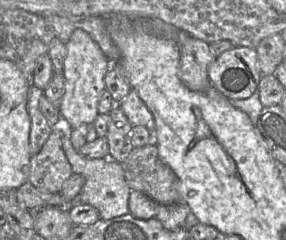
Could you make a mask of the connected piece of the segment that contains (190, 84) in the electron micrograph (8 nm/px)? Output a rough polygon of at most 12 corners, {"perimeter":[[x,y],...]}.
{"perimeter":[[181,31],[179,78],[191,91],[211,87],[209,44]]}

